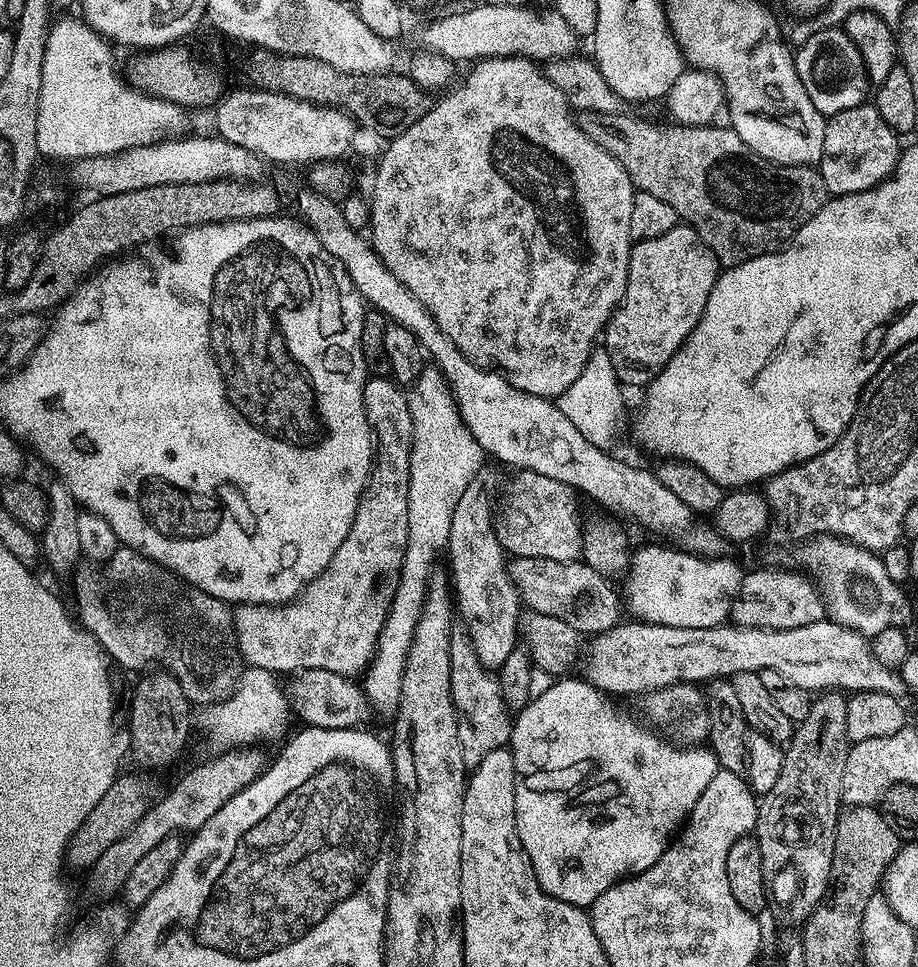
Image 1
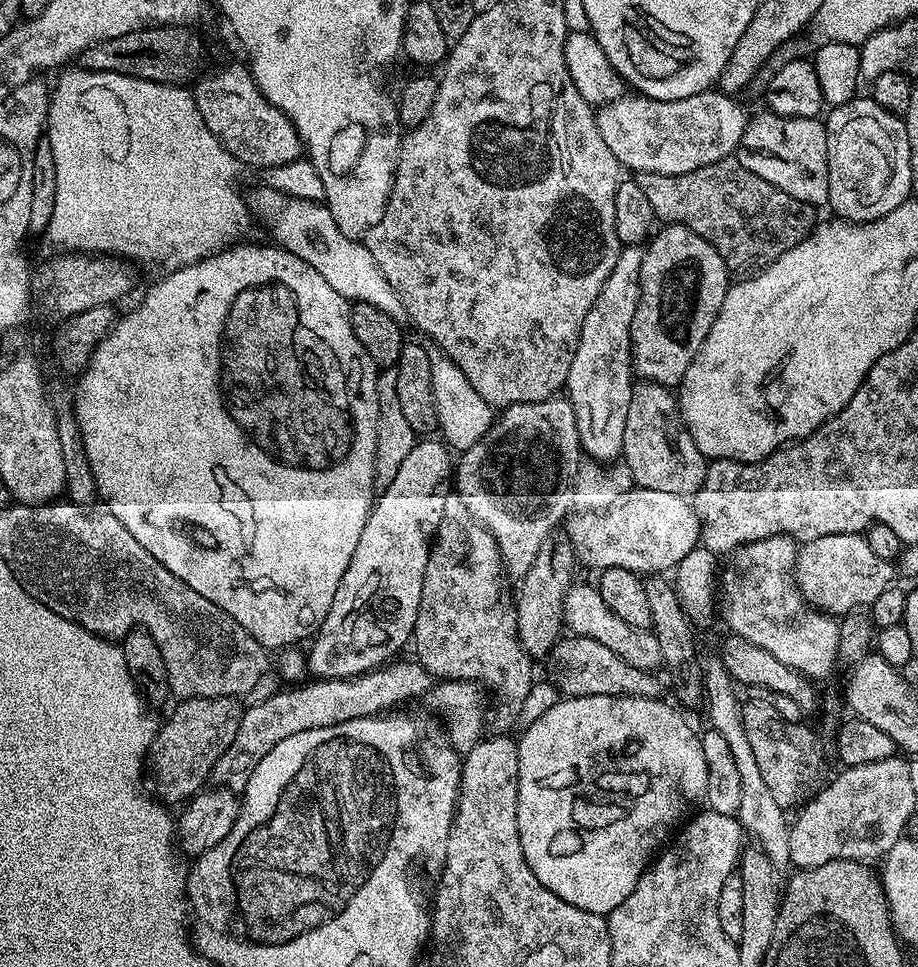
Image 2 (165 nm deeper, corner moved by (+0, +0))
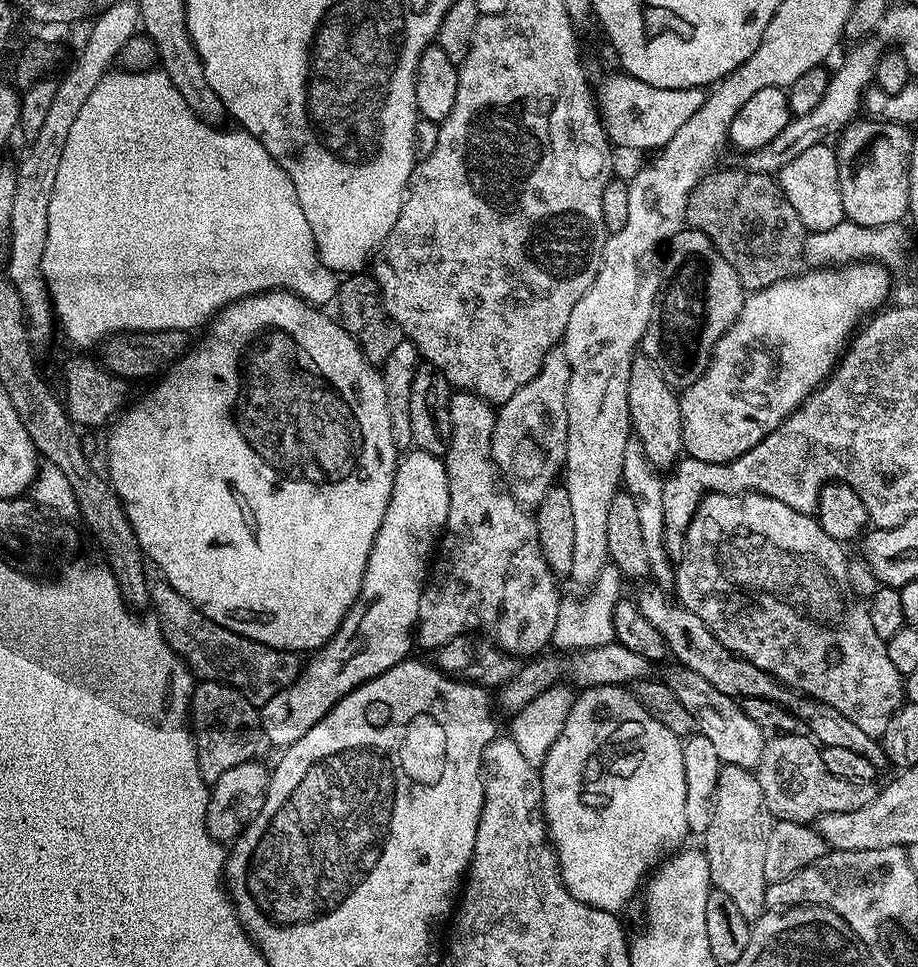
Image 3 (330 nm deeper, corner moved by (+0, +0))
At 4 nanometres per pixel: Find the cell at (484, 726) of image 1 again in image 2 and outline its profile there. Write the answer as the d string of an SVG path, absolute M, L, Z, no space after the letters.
M454 490L442 506L442 522L428 550L422 602L412 631L415 659L440 680L469 680L500 695L500 712L515 717L534 687L532 657L522 650L513 597L504 589L506 573L498 542L470 514Z

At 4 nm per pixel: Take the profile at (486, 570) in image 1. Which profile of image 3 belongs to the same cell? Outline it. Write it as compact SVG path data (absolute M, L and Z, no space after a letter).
M557 346L546 356L542 370L514 394L506 403L499 405L494 424L492 439L492 462L505 488L512 497L525 506L535 506L546 498L553 484L564 470L566 446L568 445L568 411L566 410L566 394L570 386L570 362L566 358L563 347Z

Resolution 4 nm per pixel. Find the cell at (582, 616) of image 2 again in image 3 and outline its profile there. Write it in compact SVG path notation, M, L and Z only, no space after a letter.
M672 666L672 669L662 676L662 680L678 698L678 702L682 702L686 710L690 710L699 735L710 738L721 765L742 766L749 770L755 770L760 765L766 734L758 726L754 726L750 718L746 718L737 697L722 694L722 690L710 686L706 678L702 678L700 674L694 674L694 670L683 666Z

